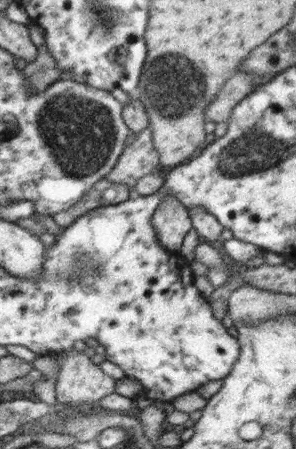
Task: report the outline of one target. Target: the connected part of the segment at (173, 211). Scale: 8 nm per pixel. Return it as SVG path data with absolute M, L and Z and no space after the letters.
M166 195L151 220L159 244L171 252L180 252L187 232L193 224L187 208L172 195Z

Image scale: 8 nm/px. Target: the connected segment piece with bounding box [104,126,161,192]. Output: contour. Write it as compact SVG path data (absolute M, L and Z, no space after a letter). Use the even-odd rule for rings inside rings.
M149 126L141 130L136 139L124 147L116 166L104 179L128 186L134 192L140 178L150 174L161 164L158 151L154 148L152 131Z

